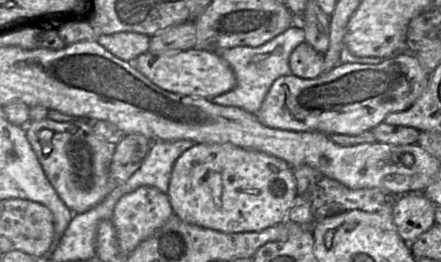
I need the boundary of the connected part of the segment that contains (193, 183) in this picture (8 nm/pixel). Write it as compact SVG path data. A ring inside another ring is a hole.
M197 143L184 151L175 161L167 192L173 213L189 224L225 233L255 232L286 221L286 215L297 196L292 167L284 160L270 154L235 146L231 143Z

